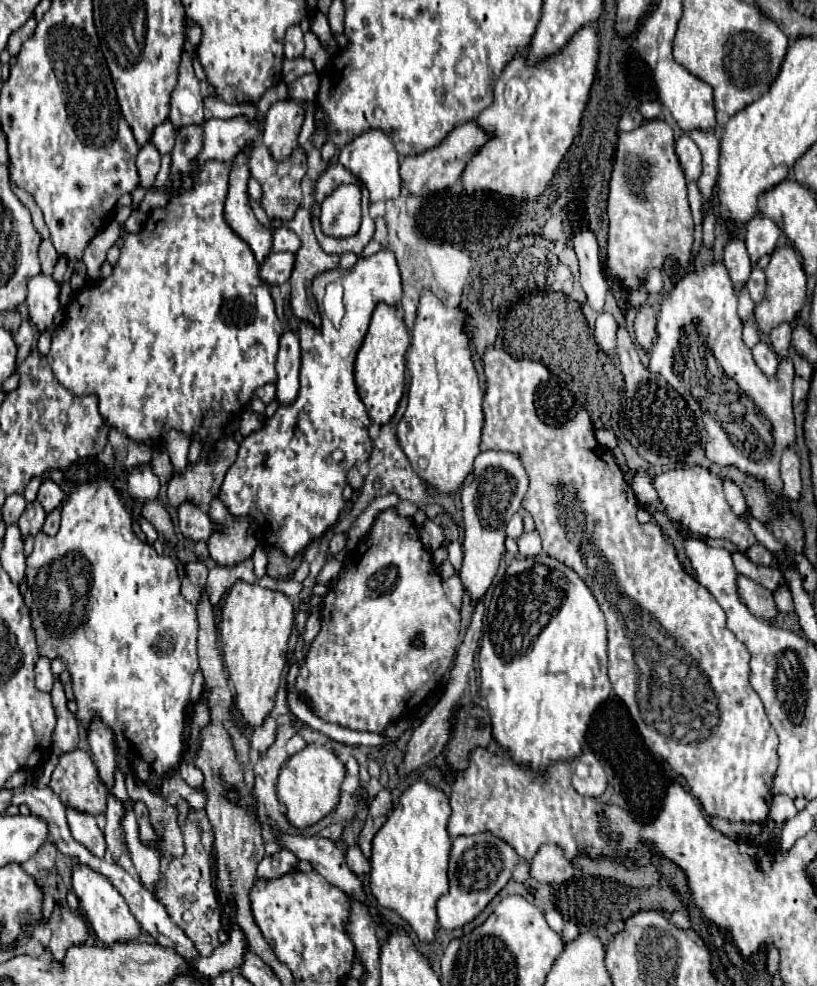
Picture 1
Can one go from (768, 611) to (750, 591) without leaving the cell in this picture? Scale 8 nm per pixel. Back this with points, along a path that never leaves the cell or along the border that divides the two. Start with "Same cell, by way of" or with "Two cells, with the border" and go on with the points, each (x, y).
Same cell, by way of (755, 605)

